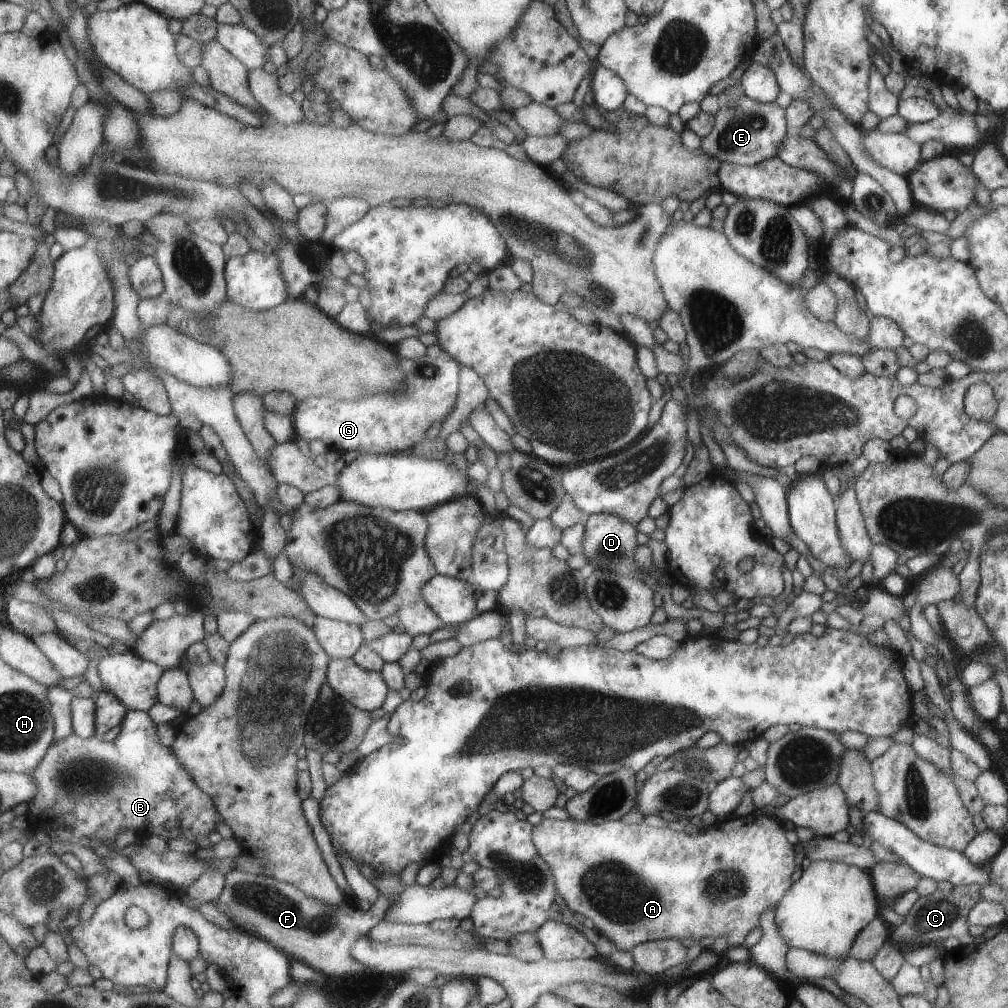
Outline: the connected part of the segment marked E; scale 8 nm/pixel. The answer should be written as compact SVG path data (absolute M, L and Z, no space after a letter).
M741 95L733 107L720 105L713 115L714 123L707 134L700 140L700 149L720 163L753 166L758 162L777 157L781 145L789 132L786 126L784 108L777 103L760 103Z

